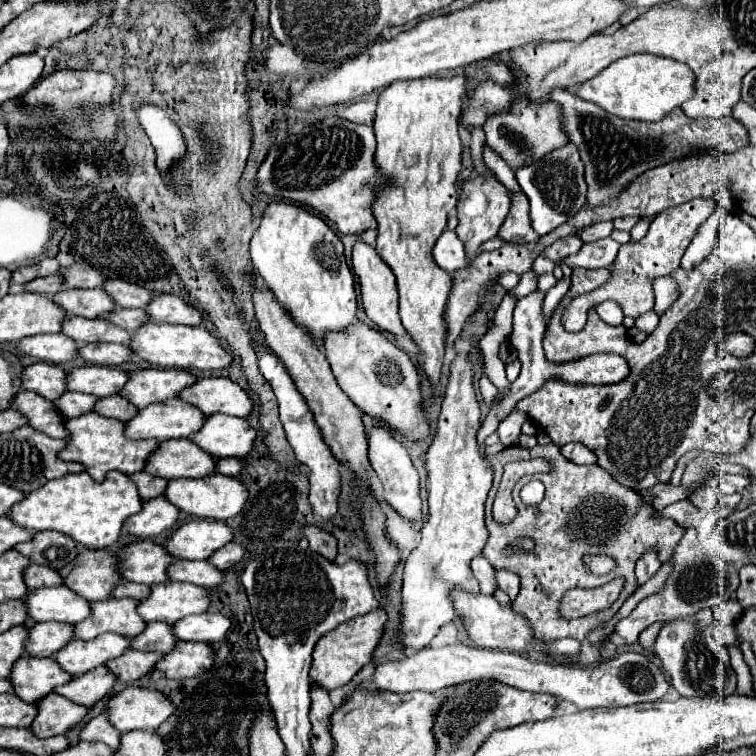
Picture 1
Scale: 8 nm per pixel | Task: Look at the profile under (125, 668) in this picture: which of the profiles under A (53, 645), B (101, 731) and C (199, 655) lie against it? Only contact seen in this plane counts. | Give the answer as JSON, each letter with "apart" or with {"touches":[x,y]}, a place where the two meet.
{"A":"apart","B":"apart","C":{"touches":[156,663]}}

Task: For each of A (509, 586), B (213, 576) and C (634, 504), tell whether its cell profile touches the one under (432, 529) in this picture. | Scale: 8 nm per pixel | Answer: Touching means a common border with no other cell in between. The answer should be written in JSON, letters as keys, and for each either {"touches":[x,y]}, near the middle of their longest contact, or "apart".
{"A":"apart","B":"apart","C":{"touches":[486,500]}}

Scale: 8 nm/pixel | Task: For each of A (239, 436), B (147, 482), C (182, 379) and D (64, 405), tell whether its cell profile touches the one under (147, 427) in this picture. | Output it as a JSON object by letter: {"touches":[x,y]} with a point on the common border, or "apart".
{"A":{"touches":[199,429]},"B":"apart","C":{"touches":[157,402]},"D":"apart"}

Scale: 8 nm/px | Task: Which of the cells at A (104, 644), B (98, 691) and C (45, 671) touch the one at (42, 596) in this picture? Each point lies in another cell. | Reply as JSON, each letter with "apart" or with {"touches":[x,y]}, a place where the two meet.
{"A":"apart","B":"apart","C":"apart"}

